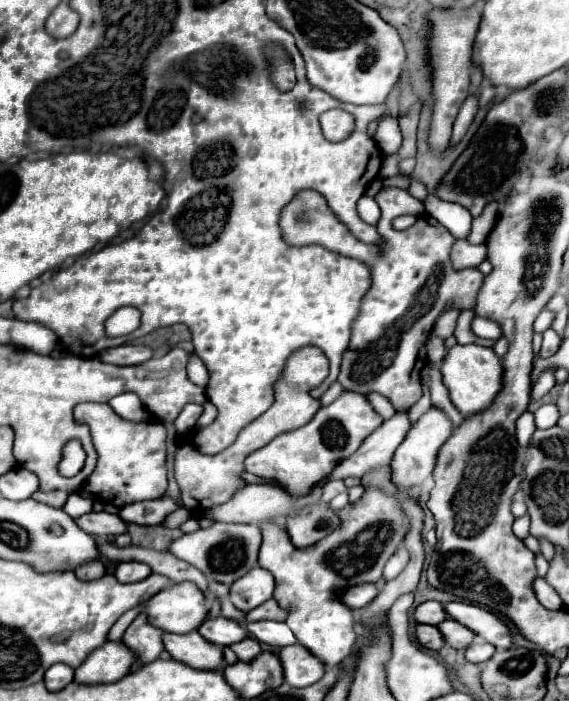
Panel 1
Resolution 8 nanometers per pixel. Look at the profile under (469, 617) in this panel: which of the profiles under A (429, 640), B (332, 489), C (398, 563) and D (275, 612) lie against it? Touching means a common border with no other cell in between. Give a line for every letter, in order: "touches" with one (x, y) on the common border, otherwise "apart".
A: apart
B: apart
C: apart
D: apart

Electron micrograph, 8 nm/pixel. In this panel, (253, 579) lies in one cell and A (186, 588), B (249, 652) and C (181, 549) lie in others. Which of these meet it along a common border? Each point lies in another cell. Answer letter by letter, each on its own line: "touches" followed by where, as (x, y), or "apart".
A: apart
B: apart
C: touches (243, 574)

